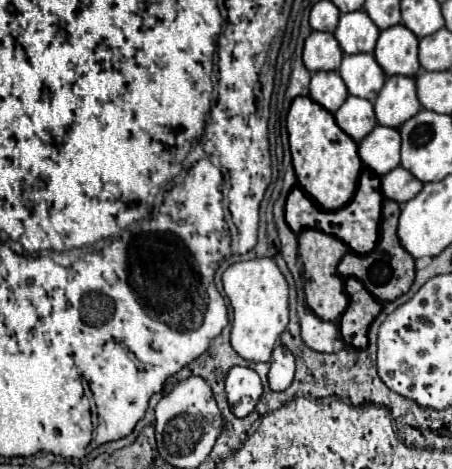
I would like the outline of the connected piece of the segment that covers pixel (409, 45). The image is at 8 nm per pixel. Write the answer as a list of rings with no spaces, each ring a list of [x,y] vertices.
[[[397,24],[381,32],[373,54],[387,76],[415,76],[419,72],[417,44],[417,36],[403,24]]]

